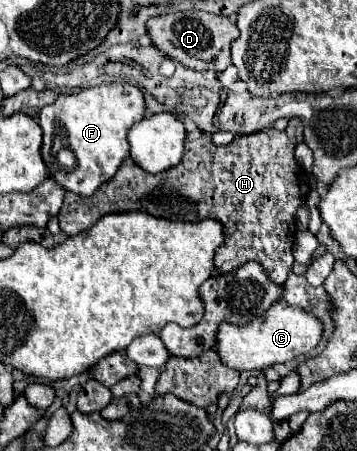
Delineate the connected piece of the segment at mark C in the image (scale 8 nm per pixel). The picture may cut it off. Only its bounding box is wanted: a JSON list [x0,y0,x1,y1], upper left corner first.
[217,301,323,371]

